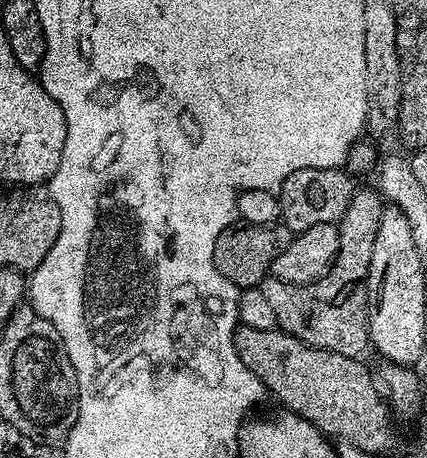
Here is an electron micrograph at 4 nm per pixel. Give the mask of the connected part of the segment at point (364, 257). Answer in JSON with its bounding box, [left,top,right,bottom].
[258,189,386,358]

